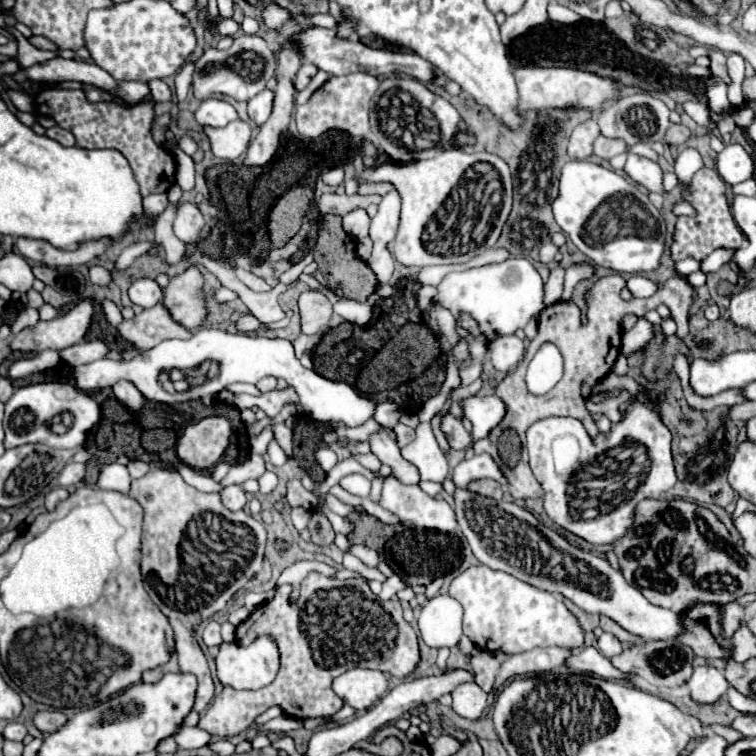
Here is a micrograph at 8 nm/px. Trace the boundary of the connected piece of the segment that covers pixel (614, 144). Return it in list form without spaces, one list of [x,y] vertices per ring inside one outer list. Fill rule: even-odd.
[[[603,135],[597,137],[595,141],[595,155],[601,159],[611,159],[613,155],[619,155],[627,149],[627,145],[621,139],[607,139]]]

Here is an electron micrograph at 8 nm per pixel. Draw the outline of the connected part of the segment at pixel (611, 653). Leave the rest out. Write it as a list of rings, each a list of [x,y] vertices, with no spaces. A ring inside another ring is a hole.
[[[603,633],[603,635],[599,637],[599,651],[601,651],[605,657],[615,657],[615,655],[619,655],[619,653],[623,651],[623,647],[621,647],[621,641],[615,639],[615,635]]]

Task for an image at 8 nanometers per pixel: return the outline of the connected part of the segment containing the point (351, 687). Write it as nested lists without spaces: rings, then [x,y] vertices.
[[[355,667],[333,679],[335,695],[355,711],[369,709],[387,689],[387,675],[375,669]]]

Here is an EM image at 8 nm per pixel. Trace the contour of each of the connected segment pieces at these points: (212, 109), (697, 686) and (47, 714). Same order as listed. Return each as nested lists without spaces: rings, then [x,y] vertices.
[[[207,99],[195,111],[195,119],[199,125],[211,127],[227,127],[231,121],[239,119],[235,107],[223,99]]]
[[[697,667],[687,685],[691,697],[699,703],[715,703],[729,689],[725,675],[715,667]]]
[[[39,711],[33,721],[35,721],[35,727],[37,727],[41,733],[53,733],[53,731],[57,731],[59,727],[65,725],[67,715],[61,713],[61,711]]]

